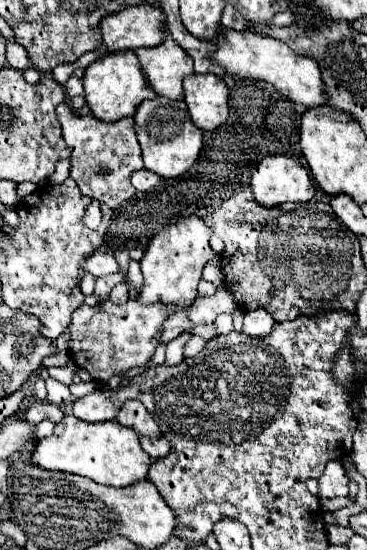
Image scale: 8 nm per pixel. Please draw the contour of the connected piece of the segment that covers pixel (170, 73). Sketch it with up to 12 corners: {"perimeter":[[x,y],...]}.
{"perimeter":[[168,35],[136,49],[158,95],[182,99],[192,57]]}

